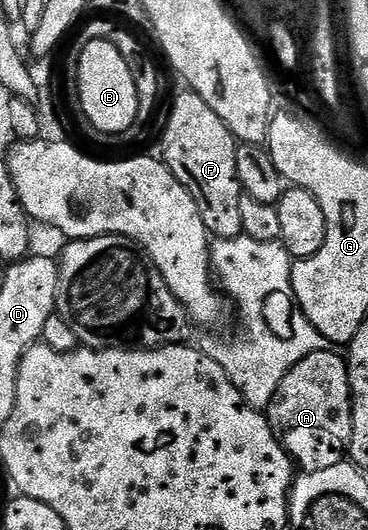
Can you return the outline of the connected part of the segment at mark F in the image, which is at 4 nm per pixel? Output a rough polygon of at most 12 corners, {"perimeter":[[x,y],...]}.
{"perimeter":[[183,92],[159,153],[213,239],[243,235],[236,137]]}

